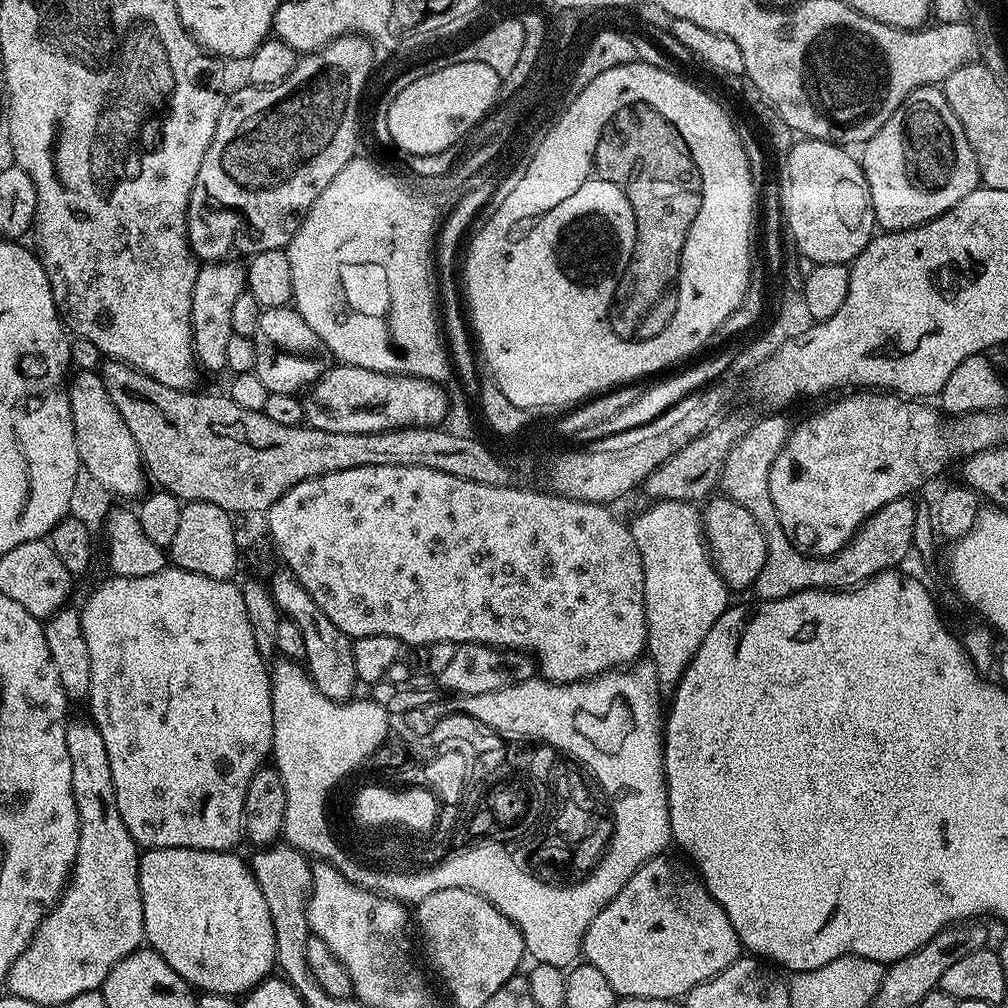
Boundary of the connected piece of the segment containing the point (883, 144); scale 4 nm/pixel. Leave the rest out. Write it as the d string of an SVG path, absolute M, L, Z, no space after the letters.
M936 86L915 88L894 110L894 114L862 146L858 159L870 186L877 225L886 232L905 232L920 224L929 224L981 187L980 167L964 133L962 122L954 114L943 91Z

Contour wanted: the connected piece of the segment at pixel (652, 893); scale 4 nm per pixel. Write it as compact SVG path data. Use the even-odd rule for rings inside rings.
M661 854L646 861L633 874L630 882L622 886L620 893L601 910L598 918L590 922L590 930L586 930L583 959L602 970L617 997L683 998L694 986L714 978L742 955L740 939L734 926L730 926L730 918L726 918L726 910L718 906L703 880L683 859L667 860L666 857Z

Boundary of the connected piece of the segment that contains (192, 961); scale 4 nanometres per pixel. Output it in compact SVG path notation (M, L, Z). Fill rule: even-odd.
M149 848L140 858L140 893L142 894L142 914L144 915L144 939L152 949L193 989L199 990L201 993L217 992L223 996L240 998L257 988L262 981L269 979L277 967L277 962L274 922L270 918L270 909L266 906L266 898L262 896L262 890L254 878L251 867L245 861L243 864L235 856L236 854L232 850L207 852L197 848Z

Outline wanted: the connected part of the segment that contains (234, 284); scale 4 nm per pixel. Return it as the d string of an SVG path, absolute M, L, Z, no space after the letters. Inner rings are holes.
M208 262L196 273L194 294L192 295L192 335L194 351L201 369L208 372L224 372L228 367L226 362L226 345L232 335L230 318L234 311L234 302L238 294L248 287L248 273L245 265L233 262Z

